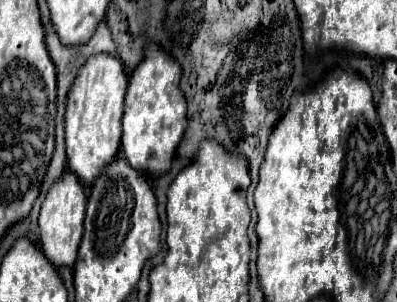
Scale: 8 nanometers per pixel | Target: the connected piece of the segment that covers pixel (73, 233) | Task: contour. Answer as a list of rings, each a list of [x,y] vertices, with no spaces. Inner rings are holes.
[[[66,171],[62,175],[62,179],[50,187],[50,191],[42,203],[42,211],[40,211],[40,219],[38,219],[42,253],[54,267],[72,267],[76,263],[78,245],[80,245],[82,231],[84,231],[84,209],[86,209],[84,187],[76,179],[76,175]]]

